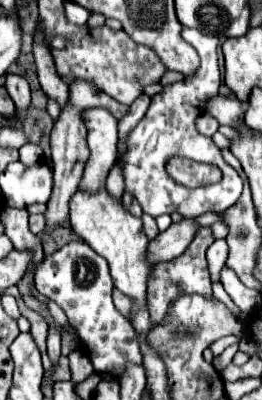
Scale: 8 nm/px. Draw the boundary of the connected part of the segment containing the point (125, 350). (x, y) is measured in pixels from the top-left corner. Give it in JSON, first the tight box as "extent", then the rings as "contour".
{"extent":[36,239,140,373],"contour":[[[82,239],[66,243],[56,253],[44,257],[36,269],[36,289],[52,299],[66,313],[70,325],[76,329],[82,353],[92,361],[98,373],[124,371],[126,361],[140,363],[140,341],[136,341],[136,329],[132,323],[120,315],[112,303],[112,279],[108,271],[108,261],[100,257]]]}

